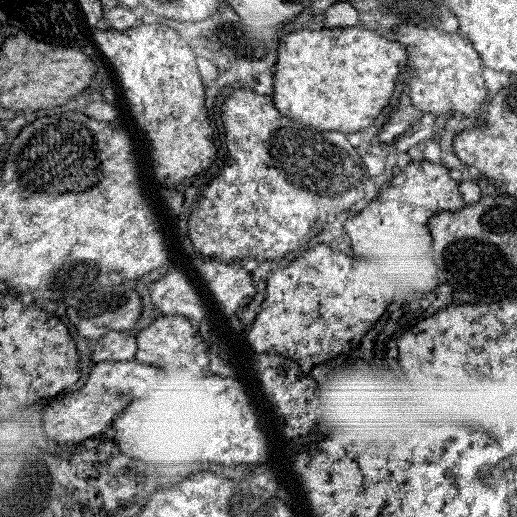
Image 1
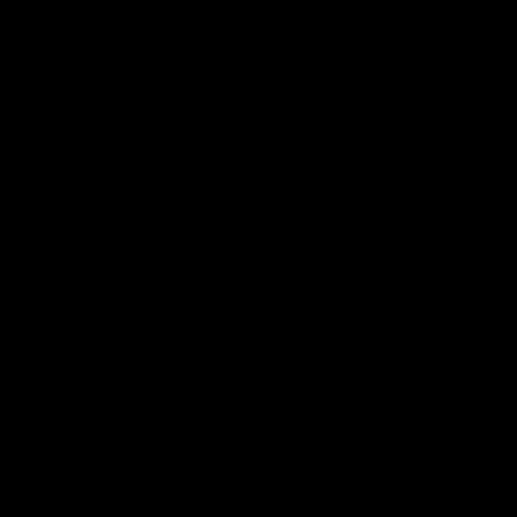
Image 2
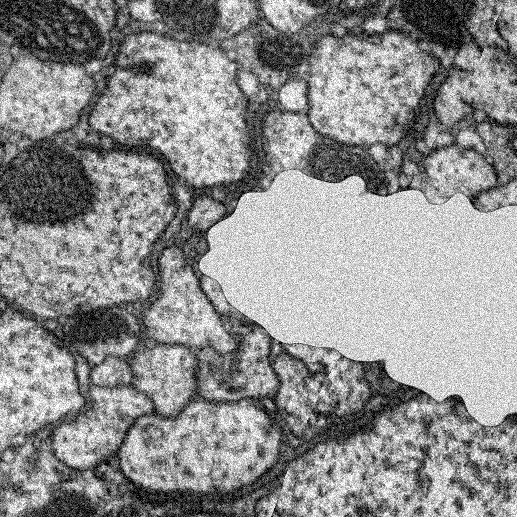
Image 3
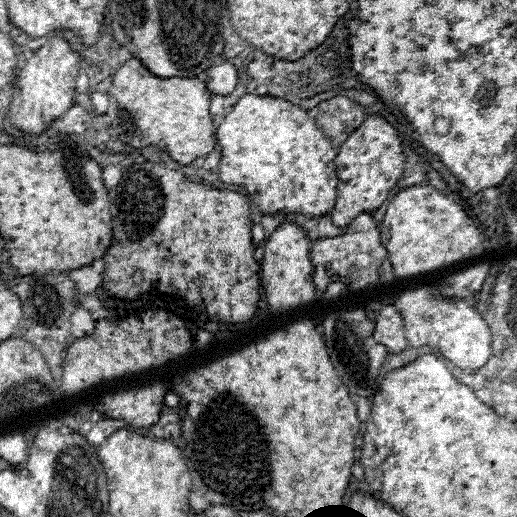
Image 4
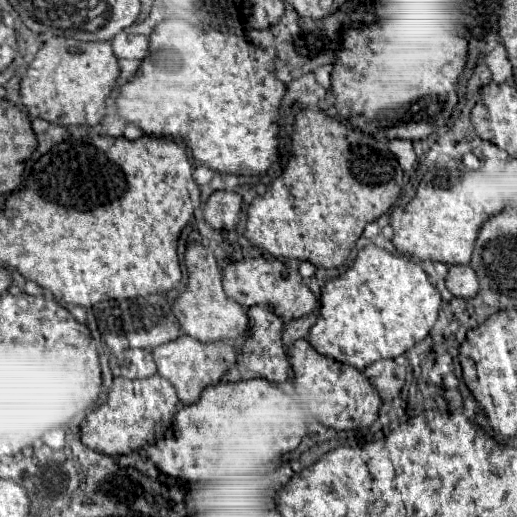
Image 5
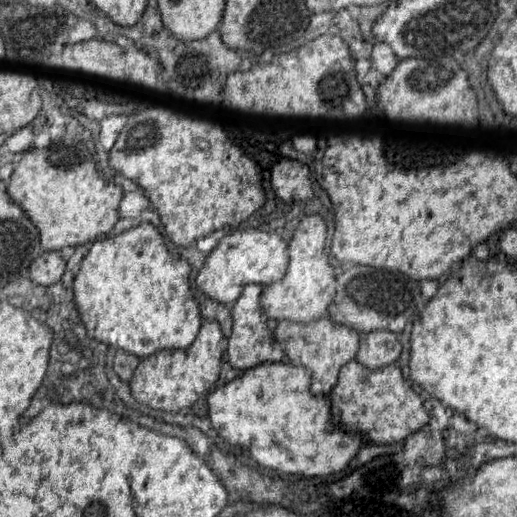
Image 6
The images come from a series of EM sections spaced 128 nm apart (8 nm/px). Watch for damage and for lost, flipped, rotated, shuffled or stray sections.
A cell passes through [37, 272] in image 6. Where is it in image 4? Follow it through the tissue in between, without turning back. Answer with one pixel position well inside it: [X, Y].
[221, 78]

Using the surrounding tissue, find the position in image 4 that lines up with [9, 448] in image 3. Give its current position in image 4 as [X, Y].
[495, 422]

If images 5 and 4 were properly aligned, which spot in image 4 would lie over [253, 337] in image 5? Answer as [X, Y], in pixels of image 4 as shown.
[342, 264]

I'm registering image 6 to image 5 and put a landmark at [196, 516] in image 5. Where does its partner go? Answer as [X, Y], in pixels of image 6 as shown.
[320, 512]

